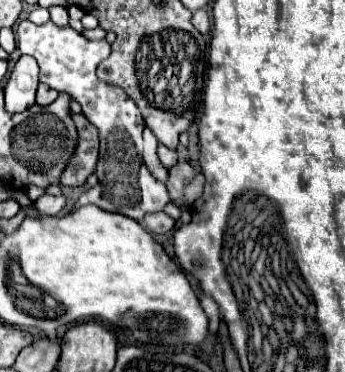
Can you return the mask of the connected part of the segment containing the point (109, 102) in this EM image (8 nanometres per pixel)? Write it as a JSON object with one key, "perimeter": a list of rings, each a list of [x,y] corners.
{"perimeter":[[[51,20],[42,26],[33,25],[31,21],[21,21],[17,27],[17,49],[21,51],[21,55],[35,57],[35,61],[41,67],[41,83],[45,83],[47,87],[59,93],[69,93],[81,105],[83,115],[99,131],[99,143],[101,143],[99,161],[97,161],[99,185],[81,193],[75,207],[93,203],[105,211],[121,213],[135,221],[141,221],[147,213],[163,211],[163,207],[169,203],[167,189],[161,181],[151,177],[149,169],[143,163],[143,157],[137,153],[135,137],[131,131],[133,127],[135,129],[139,127],[139,131],[143,131],[143,117],[139,113],[139,107],[135,105],[133,99],[129,99],[129,95],[121,87],[109,85],[95,75],[97,65],[105,57],[109,57],[111,45],[105,39],[89,41],[70,26],[58,27]]]}

